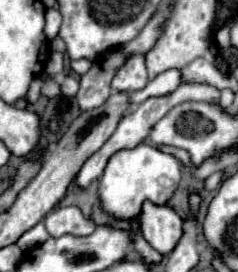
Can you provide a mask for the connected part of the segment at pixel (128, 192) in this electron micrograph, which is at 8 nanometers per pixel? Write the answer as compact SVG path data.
M138 144L132 150L120 150L108 160L104 174L100 176L100 186L98 186L100 206L116 220L126 220L126 222L138 220L144 200L150 200L156 206L164 206L176 192L180 176L182 176L180 162L174 156L160 152L150 144Z

